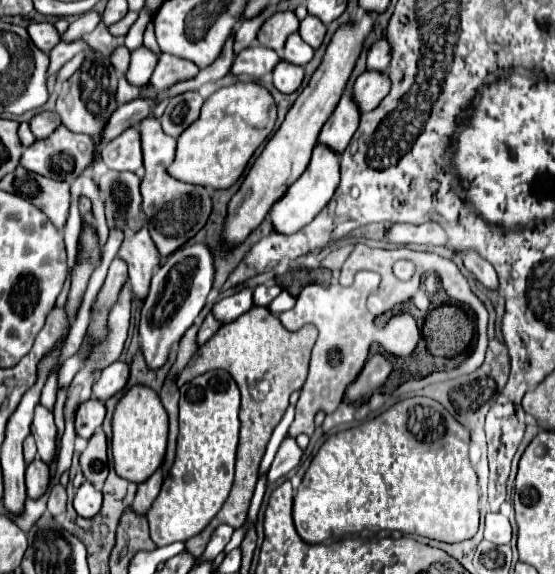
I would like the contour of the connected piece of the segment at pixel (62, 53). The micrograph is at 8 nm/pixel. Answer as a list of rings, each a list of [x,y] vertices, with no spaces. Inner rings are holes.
[[[60,42],[58,46],[54,46],[50,50],[50,66],[46,70],[48,76],[54,76],[72,56],[76,56],[78,52],[84,50],[84,42],[72,42],[72,44],[64,44]]]

